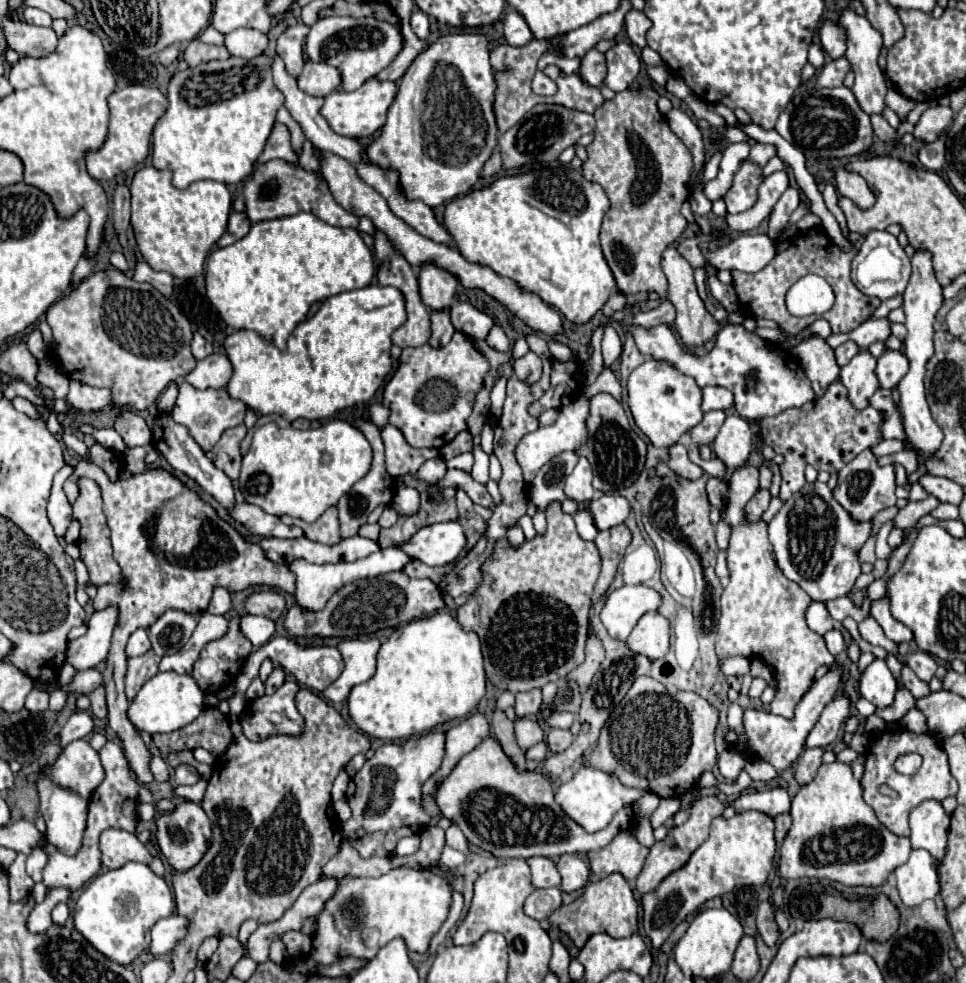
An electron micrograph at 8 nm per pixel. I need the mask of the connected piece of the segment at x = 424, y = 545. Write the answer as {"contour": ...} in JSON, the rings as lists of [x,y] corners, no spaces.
{"contour":[[[458,521],[422,527],[408,543],[402,545],[402,549],[412,555],[412,559],[420,559],[426,565],[454,563],[464,547],[466,535]]]}

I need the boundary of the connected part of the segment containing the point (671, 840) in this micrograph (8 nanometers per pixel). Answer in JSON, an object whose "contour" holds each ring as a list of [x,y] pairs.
{"contour":[[[716,795],[702,797],[700,801],[696,801],[696,803],[692,805],[692,809],[690,809],[690,819],[688,819],[686,823],[674,827],[674,829],[666,835],[666,839],[654,843],[654,847],[650,849],[650,855],[648,855],[648,859],[646,859],[644,869],[642,869],[642,873],[638,875],[638,879],[636,879],[636,891],[638,891],[640,895],[652,893],[652,891],[658,889],[658,885],[660,885],[670,873],[682,869],[682,867],[688,863],[690,855],[708,839],[708,829],[710,829],[712,819],[718,817],[718,815],[722,815],[722,811],[724,811],[726,807],[728,807],[728,803],[720,801]]]}

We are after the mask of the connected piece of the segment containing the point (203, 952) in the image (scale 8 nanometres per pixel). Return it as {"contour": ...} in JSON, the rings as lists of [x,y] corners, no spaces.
{"contour":[[[208,937],[202,945],[200,945],[200,949],[198,949],[198,959],[200,961],[208,961],[210,957],[212,957],[212,953],[216,951],[216,947],[218,947],[219,939],[217,937]]]}

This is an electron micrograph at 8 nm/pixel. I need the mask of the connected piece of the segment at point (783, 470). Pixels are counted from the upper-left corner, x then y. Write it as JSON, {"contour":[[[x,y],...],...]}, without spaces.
{"contour":[[[840,381],[832,383],[824,397],[806,403],[800,409],[784,411],[776,417],[768,417],[760,421],[762,441],[774,449],[774,453],[784,455],[784,463],[780,465],[780,499],[788,501],[800,487],[806,485],[804,467],[812,465],[818,471],[838,473],[846,463],[850,463],[860,451],[870,449],[882,441],[880,435],[880,413],[874,407],[866,407],[864,411],[852,411],[848,407],[848,397],[844,395],[844,387]]]}

